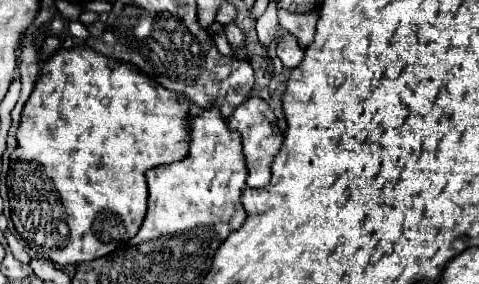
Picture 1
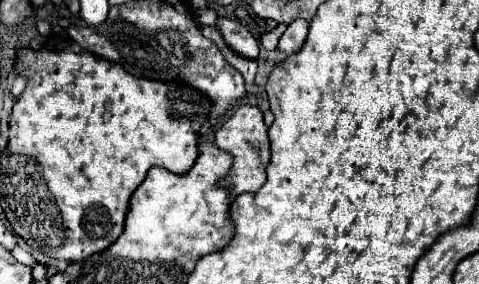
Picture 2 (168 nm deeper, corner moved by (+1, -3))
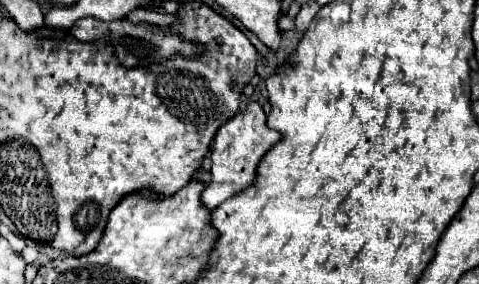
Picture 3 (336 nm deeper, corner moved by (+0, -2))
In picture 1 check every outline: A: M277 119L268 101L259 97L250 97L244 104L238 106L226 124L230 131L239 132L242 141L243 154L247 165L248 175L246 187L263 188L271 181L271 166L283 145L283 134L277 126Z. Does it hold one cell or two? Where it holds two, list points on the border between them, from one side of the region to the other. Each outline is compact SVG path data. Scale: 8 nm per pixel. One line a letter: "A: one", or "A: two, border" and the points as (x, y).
A: one

